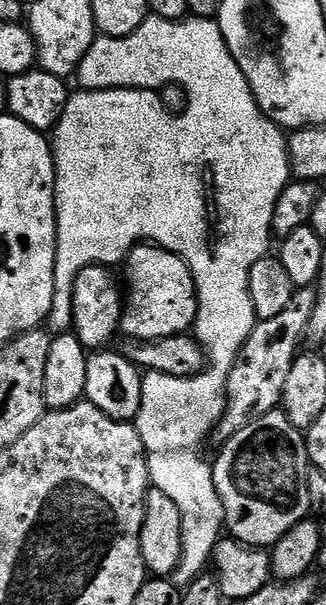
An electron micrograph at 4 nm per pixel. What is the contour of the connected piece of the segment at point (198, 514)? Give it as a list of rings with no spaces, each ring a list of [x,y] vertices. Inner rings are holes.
[[[150,17],[146,19],[135,33],[127,37],[111,37],[110,35],[98,34],[94,43],[83,57],[77,67],[75,81],[81,87],[89,91],[74,90],[69,96],[63,117],[57,122],[52,132],[53,161],[57,164],[57,184],[55,185],[55,205],[57,206],[57,256],[55,257],[55,293],[51,301],[51,309],[47,320],[47,327],[54,336],[64,335],[73,326],[73,282],[75,277],[85,267],[98,265],[120,264],[129,253],[129,248],[142,242],[148,241],[158,247],[165,247],[171,253],[175,253],[189,268],[193,274],[193,280],[197,286],[197,319],[191,328],[192,334],[205,350],[207,366],[198,375],[191,377],[171,377],[158,371],[150,371],[141,380],[141,404],[135,420],[135,426],[139,437],[143,441],[149,461],[149,477],[152,486],[156,490],[167,493],[175,505],[179,505],[181,514],[181,532],[183,533],[183,547],[181,549],[181,563],[177,566],[175,579],[178,584],[188,585],[202,574],[210,566],[213,549],[217,540],[222,538],[225,526],[225,510],[223,501],[219,501],[219,493],[215,489],[213,469],[210,460],[201,456],[201,446],[205,438],[214,434],[217,422],[221,420],[221,414],[225,412],[225,386],[227,377],[247,341],[251,337],[253,328],[259,320],[255,313],[255,305],[251,305],[251,293],[249,282],[251,281],[251,265],[255,261],[266,258],[270,254],[269,239],[273,229],[273,214],[275,205],[283,193],[283,189],[291,182],[289,169],[289,144],[287,135],[282,128],[265,116],[259,109],[259,105],[253,96],[251,85],[247,77],[239,69],[239,65],[233,59],[229,46],[221,32],[221,24],[217,19],[198,21],[193,17],[184,19],[158,19]],[[168,83],[177,83],[184,87],[189,95],[190,104],[183,113],[173,114],[161,103],[160,94],[157,90],[166,87]]]

